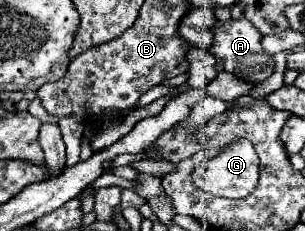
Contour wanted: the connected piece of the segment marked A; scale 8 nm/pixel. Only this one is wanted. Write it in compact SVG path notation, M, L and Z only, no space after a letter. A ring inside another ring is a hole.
M243 19L215 21L211 33L213 33L211 53L217 61L223 61L225 71L235 73L237 77L251 77L251 81L265 81L273 73L273 57L263 53L261 33L249 21Z

